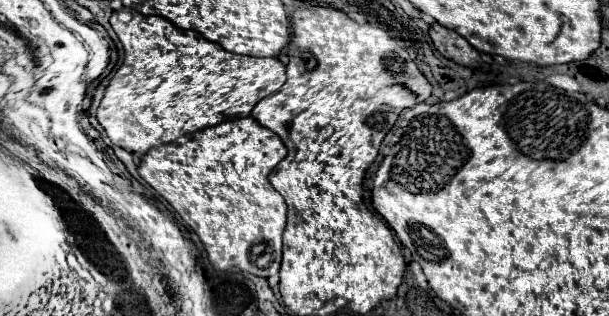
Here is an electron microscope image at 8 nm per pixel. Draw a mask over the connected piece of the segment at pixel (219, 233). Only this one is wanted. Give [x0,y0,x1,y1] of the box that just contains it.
[138,117,288,279]

